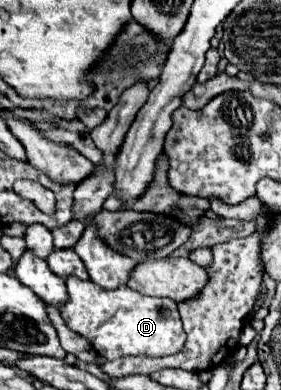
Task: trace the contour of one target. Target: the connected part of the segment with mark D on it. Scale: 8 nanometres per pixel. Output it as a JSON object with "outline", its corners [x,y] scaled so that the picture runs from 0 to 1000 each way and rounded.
{"outline":[[[270,708],[235,718],[235,738],[249,759],[221,790],[235,836],[299,862],[377,923],[413,923],[434,913],[605,913],[641,903],[662,877],[633,785],[619,785],[619,774],[598,764],[505,759],[456,733],[427,733],[420,744],[370,744],[335,723],[292,723]]]}

